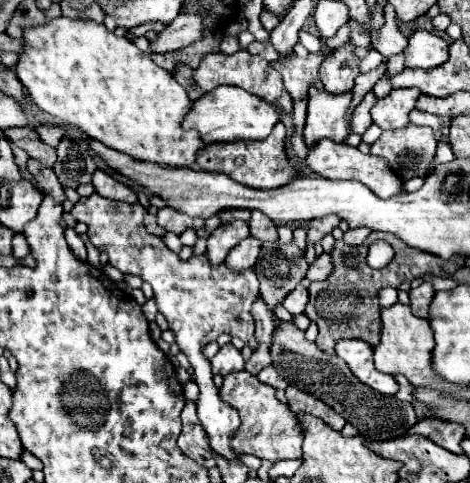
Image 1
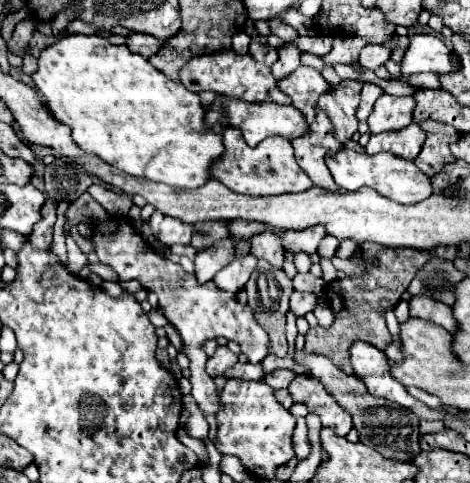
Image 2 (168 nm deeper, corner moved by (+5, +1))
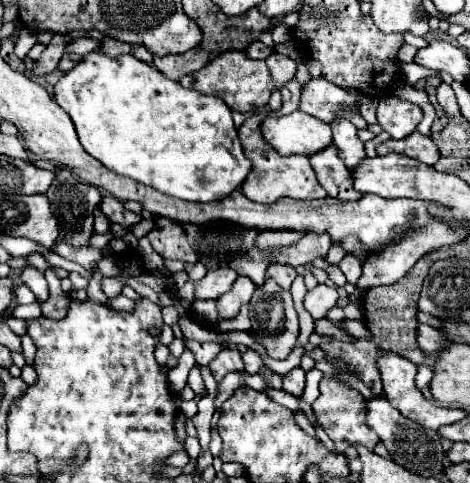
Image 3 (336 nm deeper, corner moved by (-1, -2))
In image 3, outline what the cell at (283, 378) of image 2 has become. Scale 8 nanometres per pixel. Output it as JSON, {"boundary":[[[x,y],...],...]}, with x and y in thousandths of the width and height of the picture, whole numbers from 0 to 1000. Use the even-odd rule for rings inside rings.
{"boundary":[[[626,762],[604,778],[604,807],[621,820],[643,820],[651,795],[651,770],[643,762]]]}

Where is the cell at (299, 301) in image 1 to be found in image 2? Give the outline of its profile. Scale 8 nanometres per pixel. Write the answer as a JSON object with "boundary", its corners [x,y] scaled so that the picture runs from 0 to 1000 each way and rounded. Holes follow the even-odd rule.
{"boundary":[[[621,602],[617,611],[617,644],[630,656],[651,652],[655,644],[668,644],[672,631],[672,611],[668,607],[643,607],[643,602]]]}

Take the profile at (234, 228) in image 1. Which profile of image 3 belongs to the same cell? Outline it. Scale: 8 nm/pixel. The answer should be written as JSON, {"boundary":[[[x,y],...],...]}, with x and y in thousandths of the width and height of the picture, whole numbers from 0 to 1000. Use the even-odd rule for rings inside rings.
{"boundary":[[[464,555],[455,563],[443,563],[426,584],[413,588],[413,617],[464,621],[472,609],[494,600],[502,571],[506,567],[494,555]]]}

